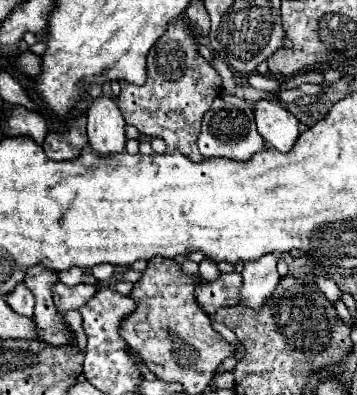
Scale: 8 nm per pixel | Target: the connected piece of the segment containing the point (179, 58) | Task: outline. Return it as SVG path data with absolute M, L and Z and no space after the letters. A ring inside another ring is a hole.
M184 18L172 20L164 36L152 46L148 54L148 82L144 86L120 82L120 86L122 94L118 106L126 124L136 126L144 136L162 138L168 152L180 150L190 160L204 160L196 146L200 122L214 98L222 92L222 80L220 74L200 56L198 36Z

